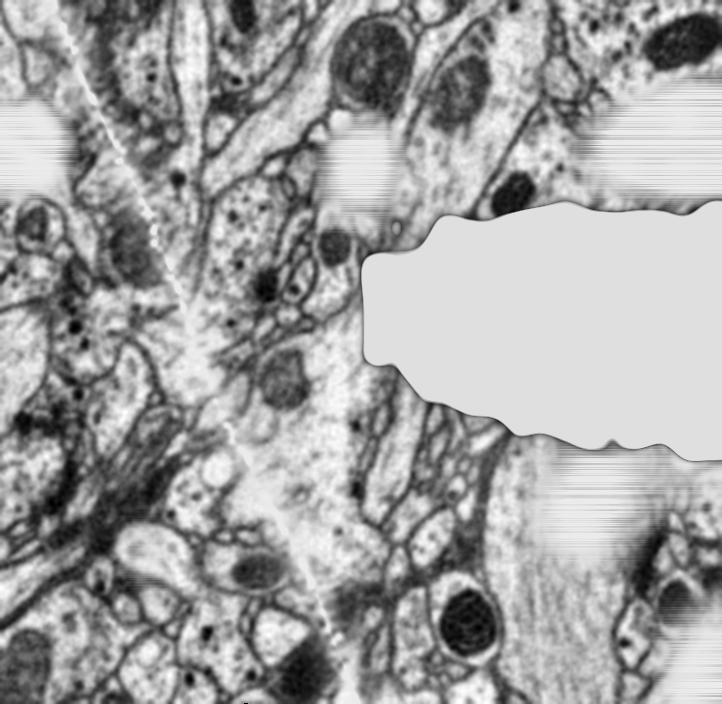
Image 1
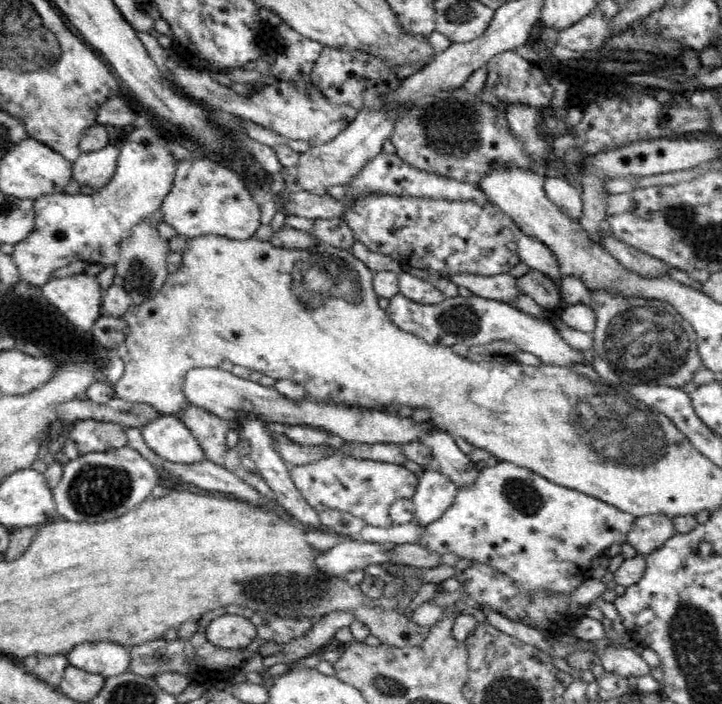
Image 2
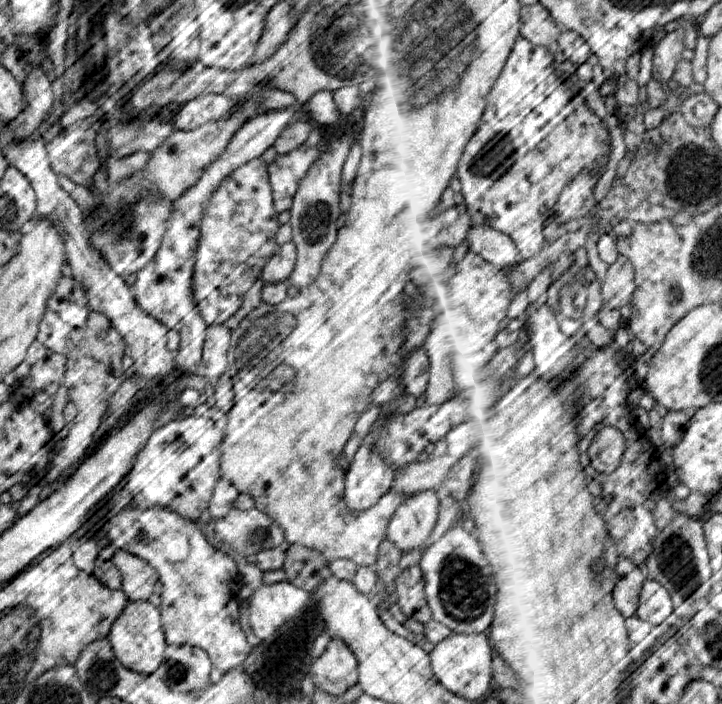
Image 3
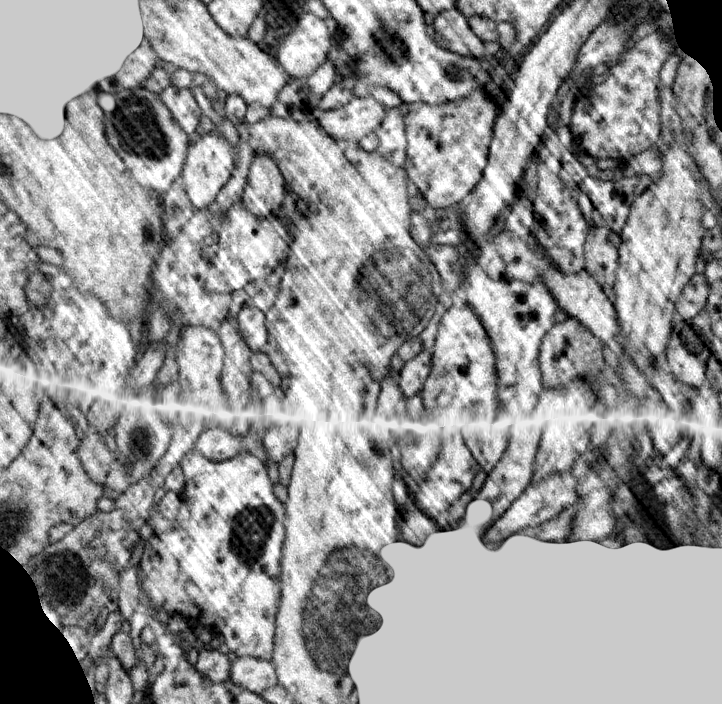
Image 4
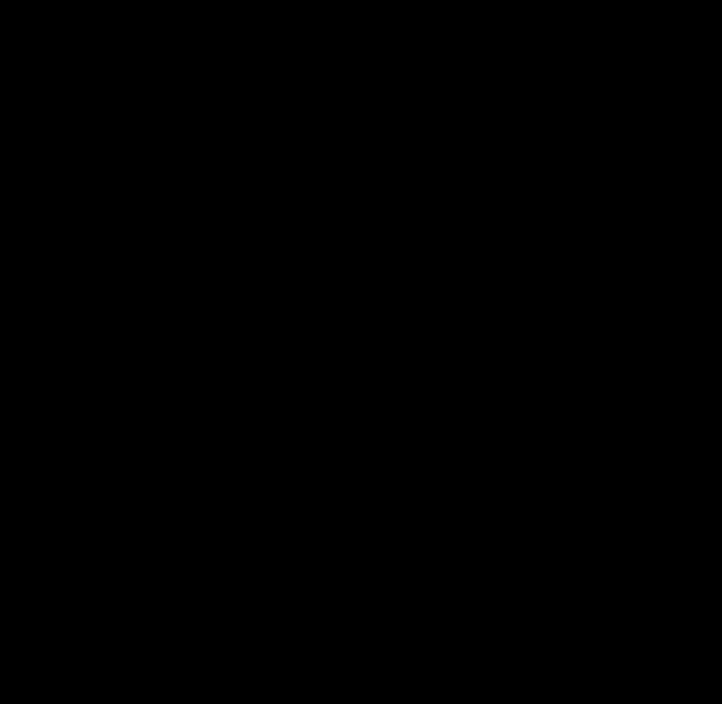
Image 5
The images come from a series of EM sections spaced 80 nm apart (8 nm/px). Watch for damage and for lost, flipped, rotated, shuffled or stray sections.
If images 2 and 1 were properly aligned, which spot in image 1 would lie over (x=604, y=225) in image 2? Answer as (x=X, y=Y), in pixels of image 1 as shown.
(x=254, y=92)

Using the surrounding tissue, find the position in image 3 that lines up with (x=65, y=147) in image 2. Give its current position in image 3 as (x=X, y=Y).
(x=114, y=606)

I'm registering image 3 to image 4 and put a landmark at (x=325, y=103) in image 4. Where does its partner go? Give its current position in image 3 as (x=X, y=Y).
(x=281, y=551)

